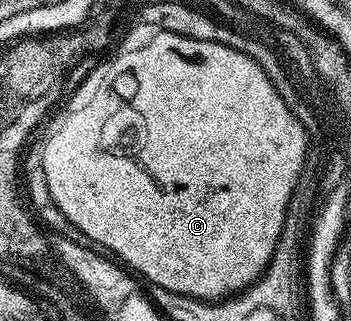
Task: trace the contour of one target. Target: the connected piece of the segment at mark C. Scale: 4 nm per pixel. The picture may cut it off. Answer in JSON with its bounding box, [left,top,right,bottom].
[42,38,309,302]

